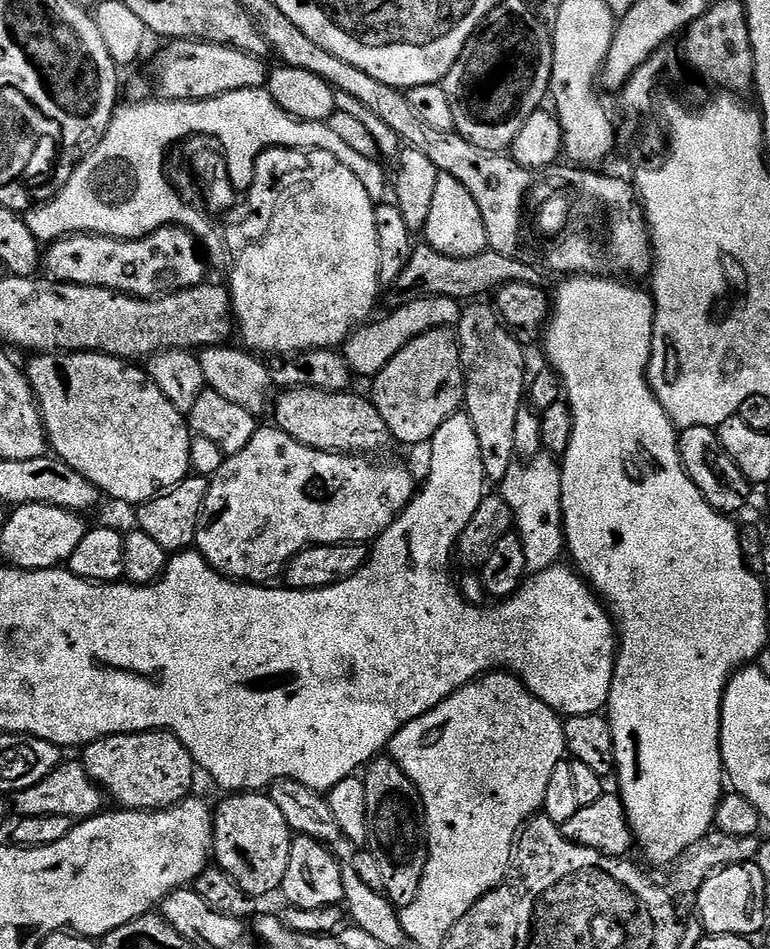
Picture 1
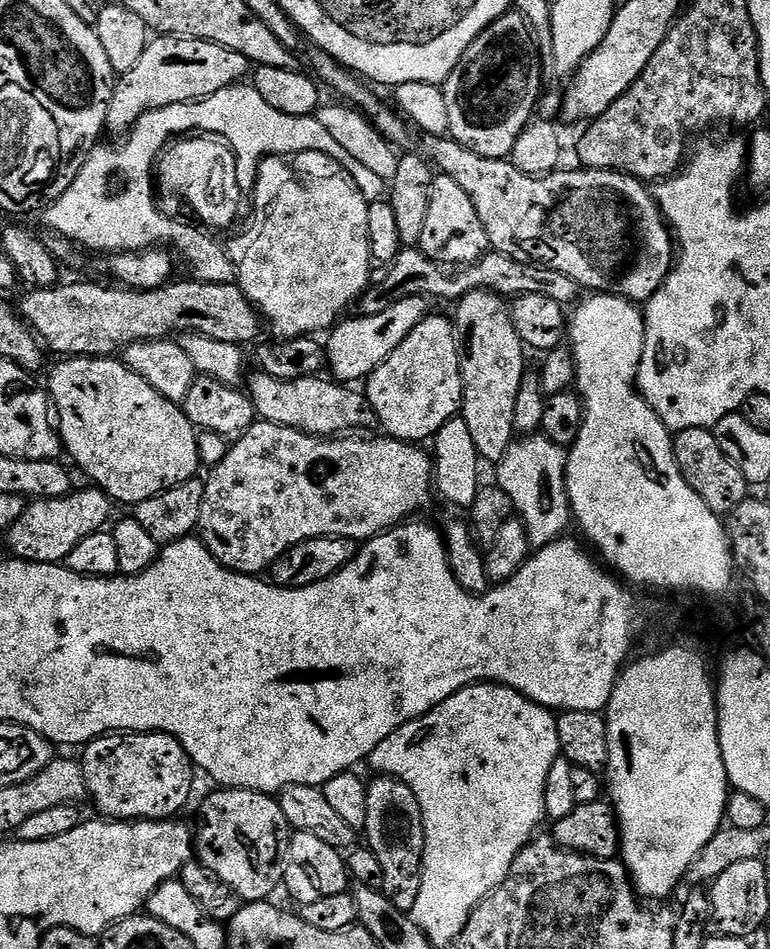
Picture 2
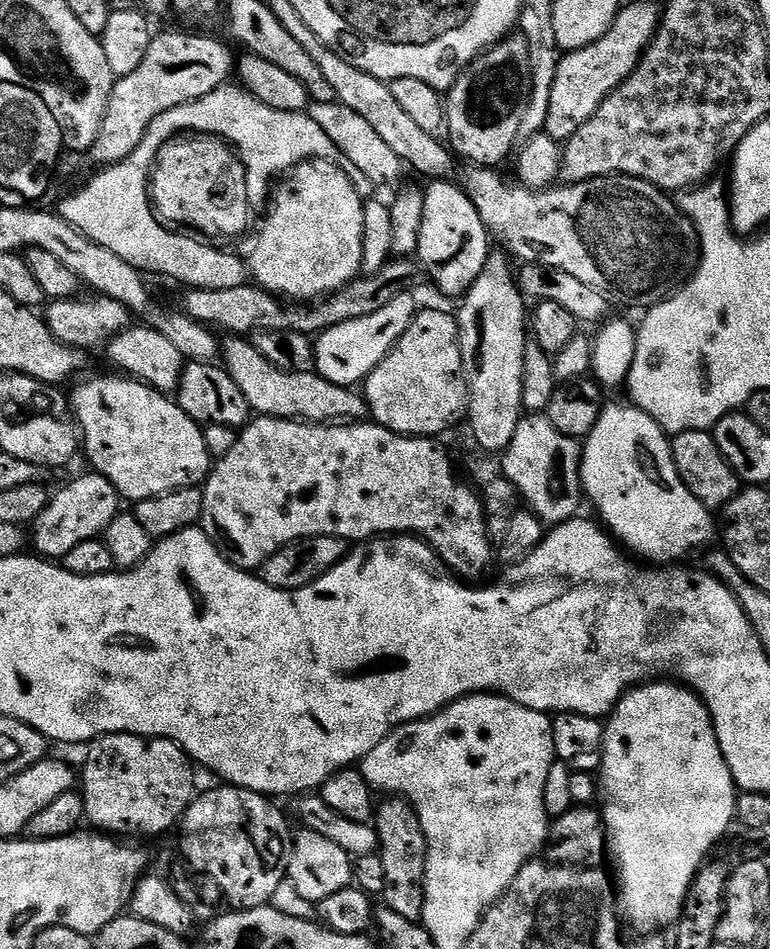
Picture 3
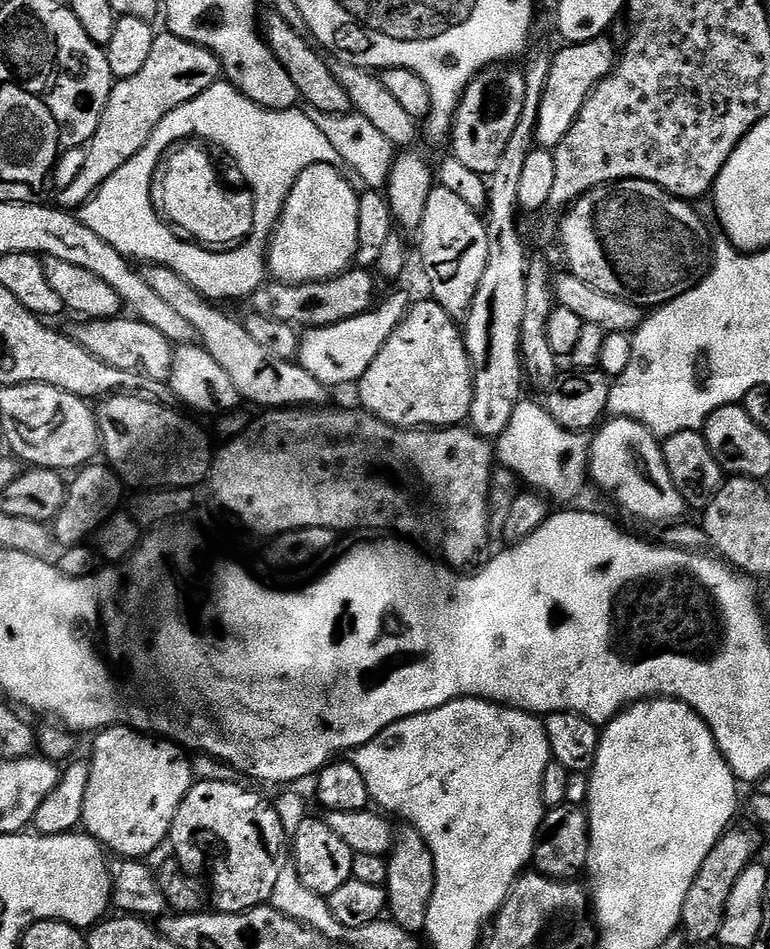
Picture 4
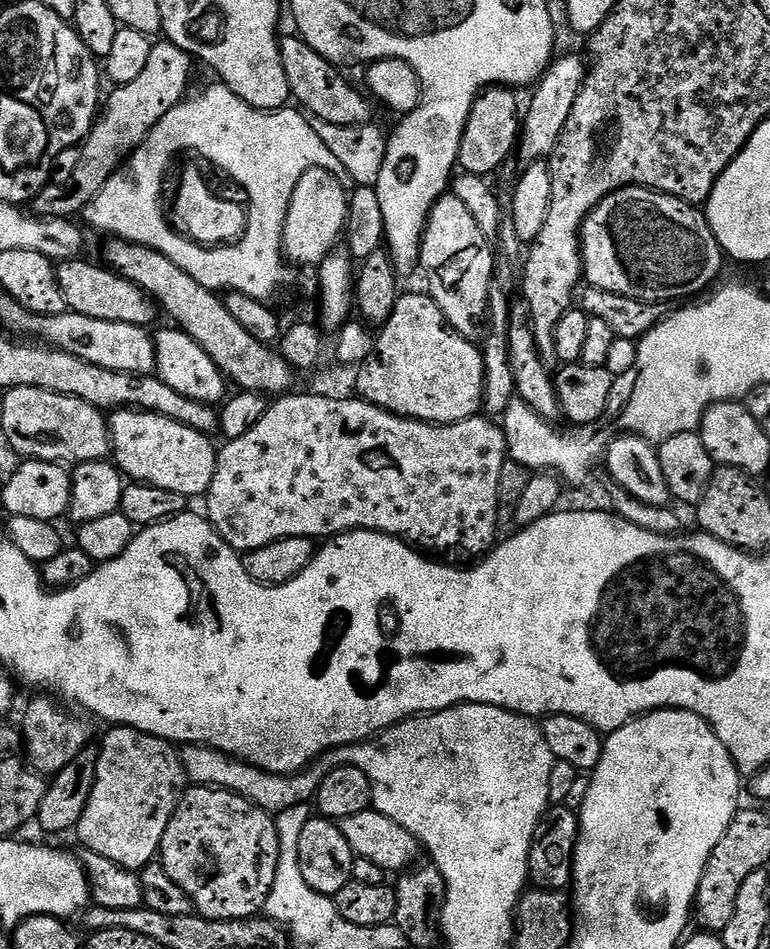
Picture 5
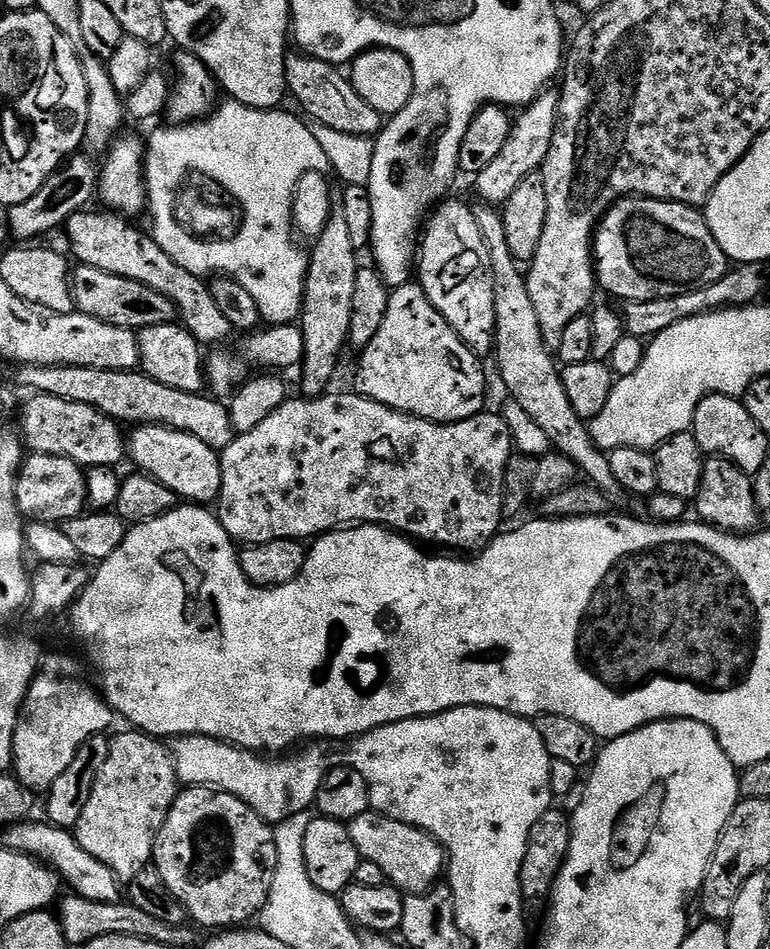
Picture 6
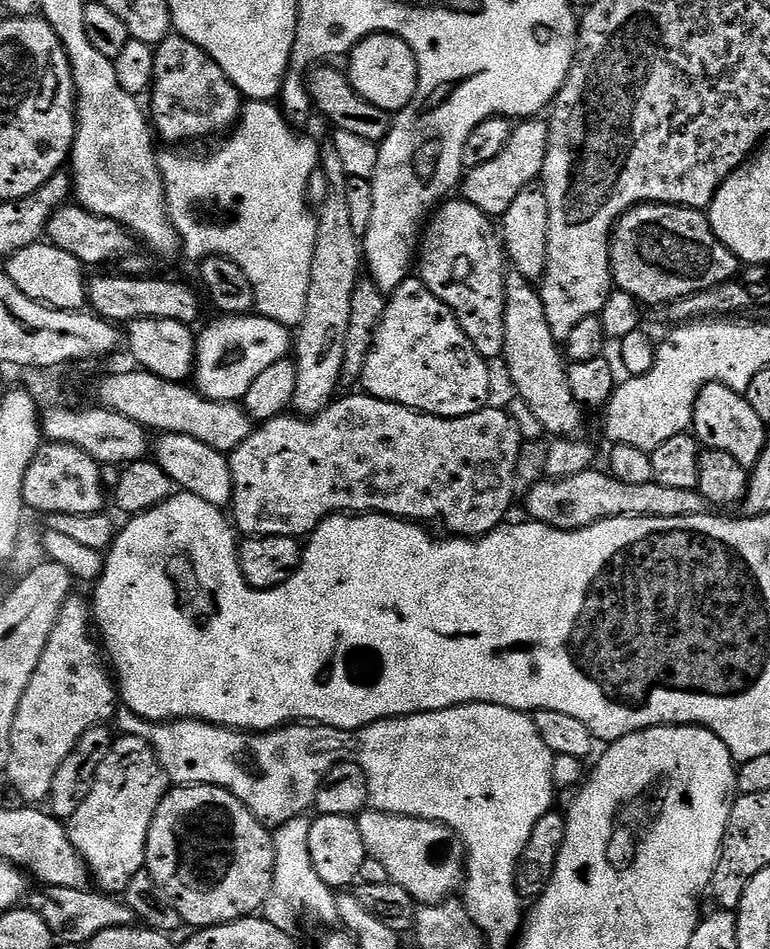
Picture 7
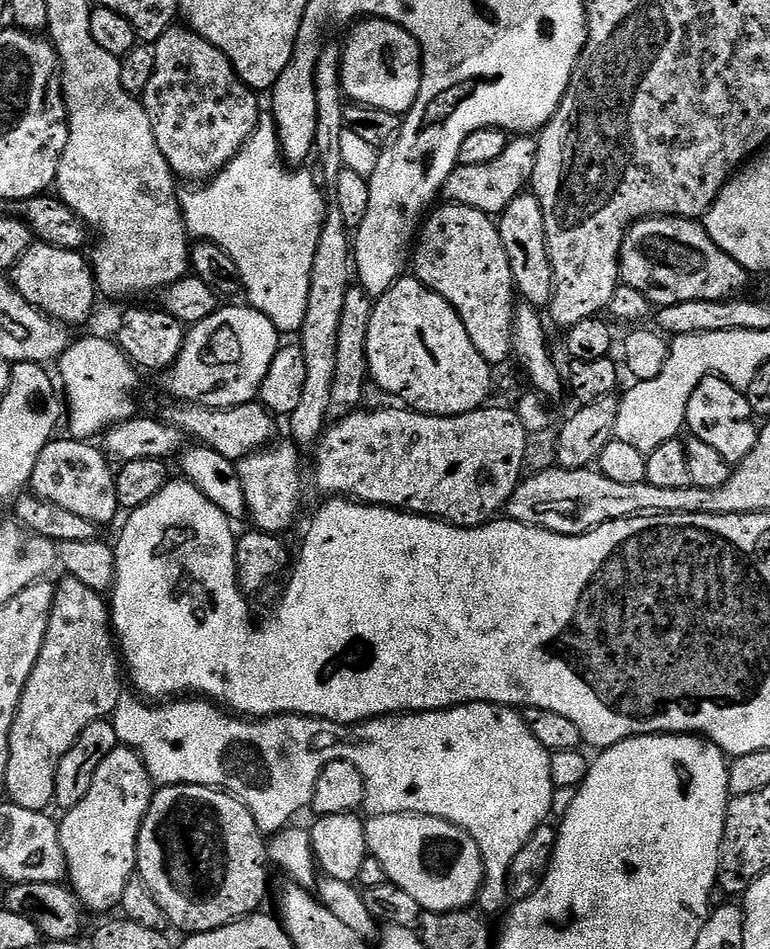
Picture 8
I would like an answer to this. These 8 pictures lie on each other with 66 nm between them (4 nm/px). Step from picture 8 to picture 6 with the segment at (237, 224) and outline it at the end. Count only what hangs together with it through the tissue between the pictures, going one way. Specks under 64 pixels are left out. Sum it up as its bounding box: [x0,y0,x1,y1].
[146,99,330,325]

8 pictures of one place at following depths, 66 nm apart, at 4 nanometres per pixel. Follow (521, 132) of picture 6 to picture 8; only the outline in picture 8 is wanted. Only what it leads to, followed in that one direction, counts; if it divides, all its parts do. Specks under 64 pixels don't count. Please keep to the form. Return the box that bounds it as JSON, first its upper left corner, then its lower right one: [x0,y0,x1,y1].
[442,134,538,218]

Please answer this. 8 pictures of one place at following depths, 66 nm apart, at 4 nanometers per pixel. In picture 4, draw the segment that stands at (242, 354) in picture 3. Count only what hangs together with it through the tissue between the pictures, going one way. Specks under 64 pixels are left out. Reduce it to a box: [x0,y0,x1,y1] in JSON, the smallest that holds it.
[142,264,326,410]

